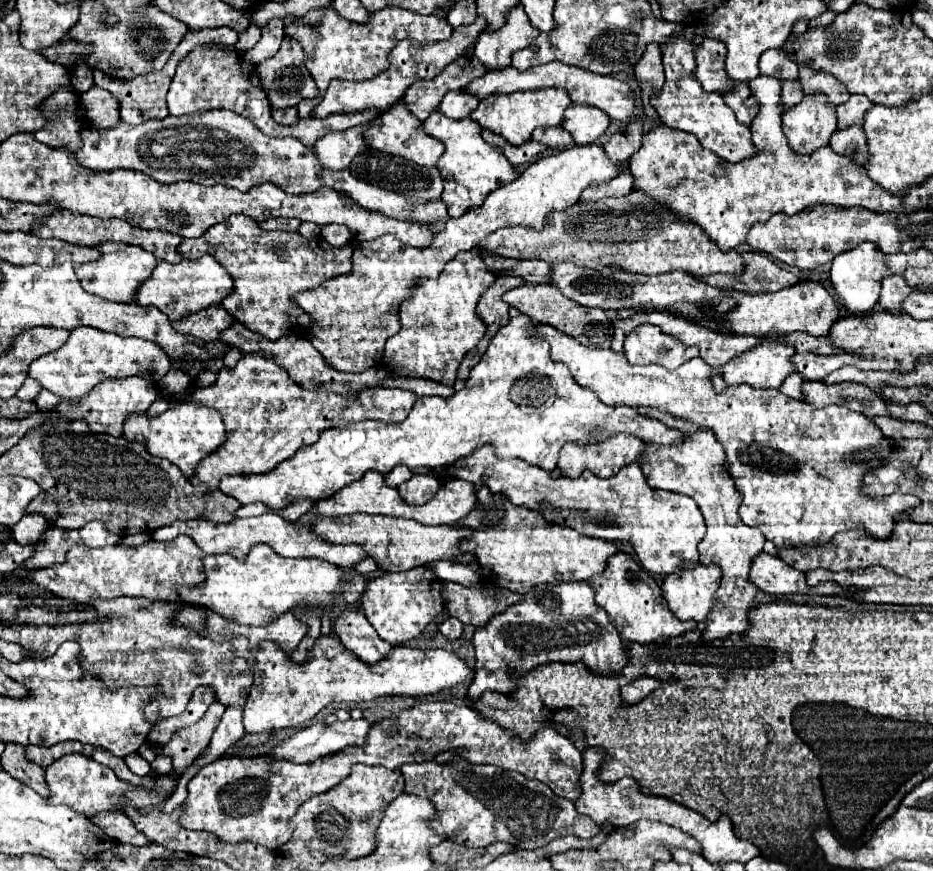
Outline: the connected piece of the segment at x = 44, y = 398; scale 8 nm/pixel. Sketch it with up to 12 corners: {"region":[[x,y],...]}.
{"region":[[40,390],[34,404],[40,410],[52,410],[60,398],[48,390]]}

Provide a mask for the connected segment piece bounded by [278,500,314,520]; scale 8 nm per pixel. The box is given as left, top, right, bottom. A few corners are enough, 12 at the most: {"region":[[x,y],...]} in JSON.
{"region":[[302,500],[300,504],[292,504],[286,508],[282,518],[298,520],[314,502]]}

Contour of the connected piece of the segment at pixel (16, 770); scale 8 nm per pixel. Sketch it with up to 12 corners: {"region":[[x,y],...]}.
{"region":[[6,744],[2,768],[46,798],[44,768],[26,758],[22,744]]}

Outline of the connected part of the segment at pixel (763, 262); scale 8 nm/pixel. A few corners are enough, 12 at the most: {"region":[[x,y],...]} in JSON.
{"region":[[760,252],[742,276],[696,276],[724,290],[778,292],[800,282]]}

